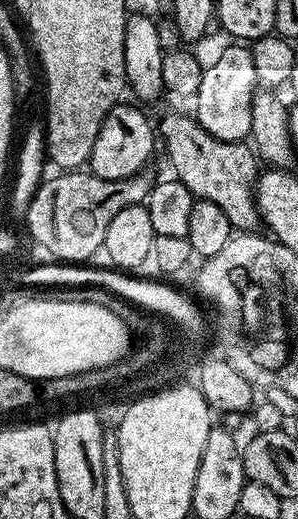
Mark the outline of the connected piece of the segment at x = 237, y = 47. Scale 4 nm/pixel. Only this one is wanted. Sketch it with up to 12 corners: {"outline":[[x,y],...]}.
{"outline":[[229,44],[204,66],[195,119],[244,142],[259,90],[252,48]]}

